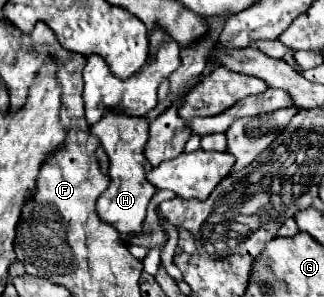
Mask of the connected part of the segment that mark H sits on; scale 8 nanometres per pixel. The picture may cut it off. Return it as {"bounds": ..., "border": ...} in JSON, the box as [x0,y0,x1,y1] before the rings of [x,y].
{"bounds":[91,113,157,245],"border":[[[107,113],[95,127],[91,127],[91,133],[101,141],[101,147],[109,155],[109,187],[97,199],[95,211],[99,219],[113,225],[119,231],[121,241],[129,245],[129,239],[137,237],[143,231],[147,205],[157,191],[147,181],[151,163],[147,163],[143,155],[143,147],[149,135],[149,123],[145,117],[125,117],[121,113]]]}

